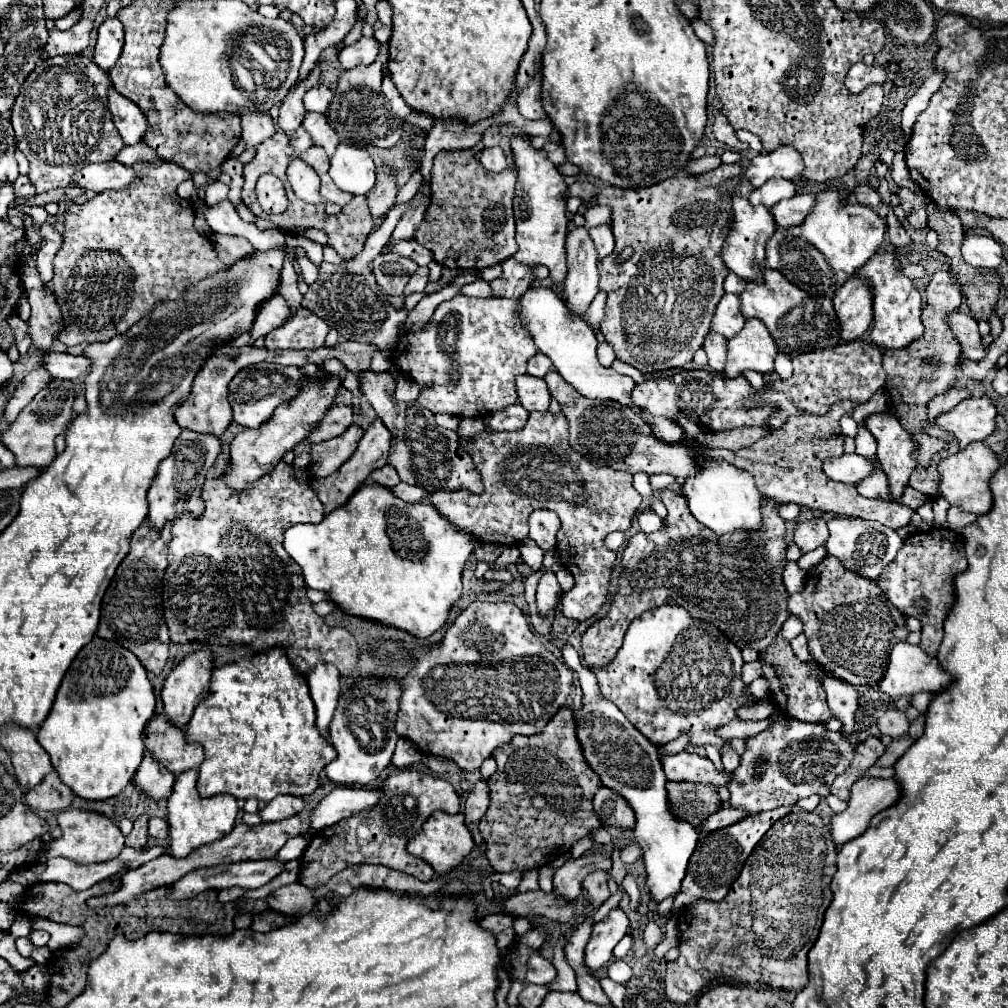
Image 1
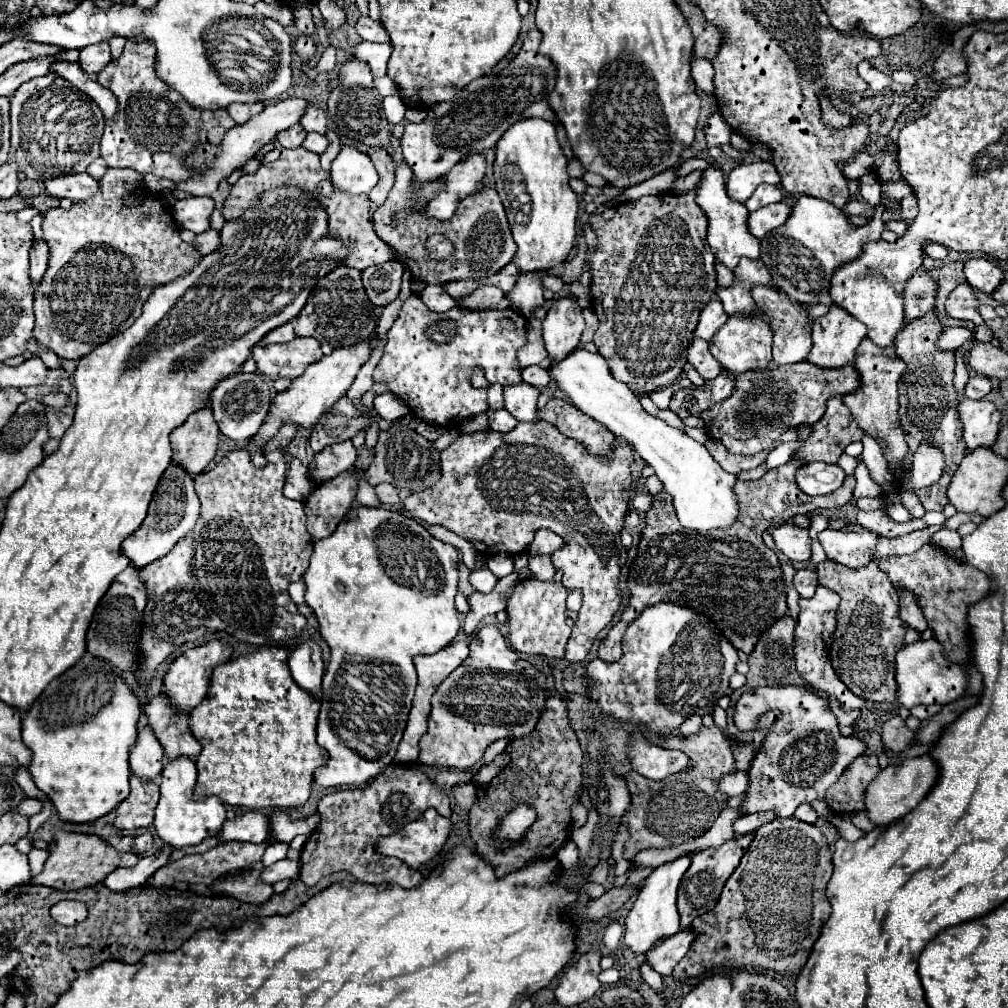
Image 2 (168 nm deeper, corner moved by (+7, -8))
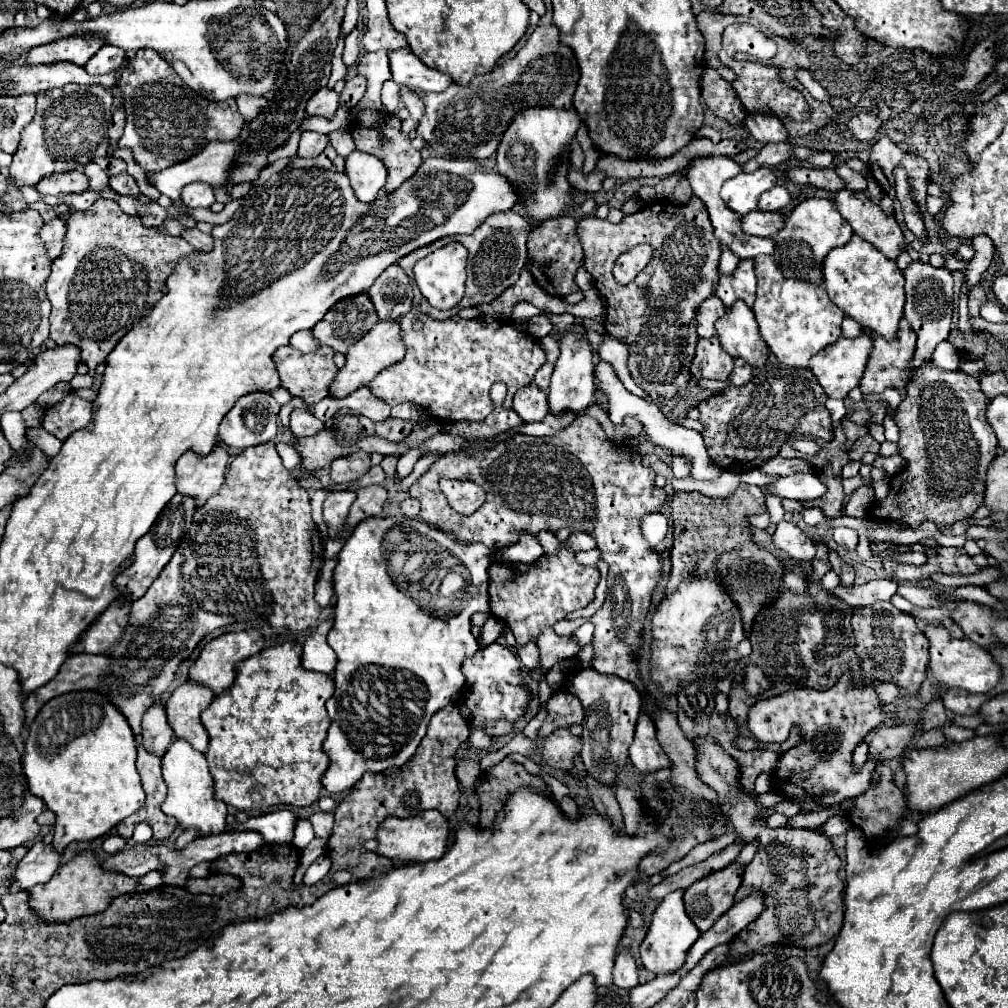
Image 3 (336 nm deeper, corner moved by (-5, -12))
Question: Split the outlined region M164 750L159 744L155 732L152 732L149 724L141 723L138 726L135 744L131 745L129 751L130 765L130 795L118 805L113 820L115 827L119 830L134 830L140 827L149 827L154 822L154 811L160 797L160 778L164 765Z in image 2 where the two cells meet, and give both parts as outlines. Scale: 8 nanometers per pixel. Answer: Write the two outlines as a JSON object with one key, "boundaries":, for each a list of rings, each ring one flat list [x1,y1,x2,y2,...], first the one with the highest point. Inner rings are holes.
{"boundaries":[[[141,723,138,726,135,744,129,751,129,765,131,774,144,781,160,782,164,765,164,750,159,744,155,732,149,724]],[[130,774,130,795,118,805,113,820,119,830,149,827,154,822,154,811,160,797,160,784,140,780]]]}

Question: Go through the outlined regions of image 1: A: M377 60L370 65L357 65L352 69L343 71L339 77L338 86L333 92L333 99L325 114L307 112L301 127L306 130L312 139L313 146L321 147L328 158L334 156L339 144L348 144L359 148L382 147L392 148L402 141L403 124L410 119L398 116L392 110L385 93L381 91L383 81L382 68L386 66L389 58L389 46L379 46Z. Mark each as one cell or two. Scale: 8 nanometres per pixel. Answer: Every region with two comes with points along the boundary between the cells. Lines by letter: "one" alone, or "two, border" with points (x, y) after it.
A: two, border (325, 113), (328, 125), (341, 143)

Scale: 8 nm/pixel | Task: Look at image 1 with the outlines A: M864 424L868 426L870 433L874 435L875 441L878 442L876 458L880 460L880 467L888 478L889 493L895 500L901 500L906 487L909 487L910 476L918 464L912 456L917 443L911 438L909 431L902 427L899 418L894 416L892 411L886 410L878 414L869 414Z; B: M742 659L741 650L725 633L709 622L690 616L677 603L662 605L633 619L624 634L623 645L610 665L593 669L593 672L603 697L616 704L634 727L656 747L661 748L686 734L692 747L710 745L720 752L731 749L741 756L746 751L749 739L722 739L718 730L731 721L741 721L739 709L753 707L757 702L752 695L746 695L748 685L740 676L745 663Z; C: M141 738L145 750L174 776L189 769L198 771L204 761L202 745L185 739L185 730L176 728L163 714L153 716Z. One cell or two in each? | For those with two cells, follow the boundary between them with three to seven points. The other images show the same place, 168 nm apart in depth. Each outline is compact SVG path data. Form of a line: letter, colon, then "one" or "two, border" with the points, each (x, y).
A: one
B: one
C: one

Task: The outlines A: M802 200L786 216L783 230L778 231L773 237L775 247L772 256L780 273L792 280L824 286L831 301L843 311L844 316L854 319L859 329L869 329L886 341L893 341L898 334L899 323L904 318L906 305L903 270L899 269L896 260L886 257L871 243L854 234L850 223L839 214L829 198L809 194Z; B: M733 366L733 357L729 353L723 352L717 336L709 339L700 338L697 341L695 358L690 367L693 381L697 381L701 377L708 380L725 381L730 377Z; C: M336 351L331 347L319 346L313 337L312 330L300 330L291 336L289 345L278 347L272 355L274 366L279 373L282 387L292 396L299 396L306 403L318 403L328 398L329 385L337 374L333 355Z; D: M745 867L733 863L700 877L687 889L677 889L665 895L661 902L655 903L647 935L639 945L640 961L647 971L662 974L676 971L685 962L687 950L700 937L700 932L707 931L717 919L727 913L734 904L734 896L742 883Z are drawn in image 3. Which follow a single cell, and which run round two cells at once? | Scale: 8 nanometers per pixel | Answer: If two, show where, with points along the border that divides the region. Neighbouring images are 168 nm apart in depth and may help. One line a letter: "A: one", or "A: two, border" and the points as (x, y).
A: two, border (853, 233), (848, 241), (833, 248), (826, 255), (823, 264), (822, 284)
B: one
C: two, border (288, 345), (302, 352), (310, 352), (320, 348)
D: two, border (686, 889), (682, 896), (684, 911), (700, 931)

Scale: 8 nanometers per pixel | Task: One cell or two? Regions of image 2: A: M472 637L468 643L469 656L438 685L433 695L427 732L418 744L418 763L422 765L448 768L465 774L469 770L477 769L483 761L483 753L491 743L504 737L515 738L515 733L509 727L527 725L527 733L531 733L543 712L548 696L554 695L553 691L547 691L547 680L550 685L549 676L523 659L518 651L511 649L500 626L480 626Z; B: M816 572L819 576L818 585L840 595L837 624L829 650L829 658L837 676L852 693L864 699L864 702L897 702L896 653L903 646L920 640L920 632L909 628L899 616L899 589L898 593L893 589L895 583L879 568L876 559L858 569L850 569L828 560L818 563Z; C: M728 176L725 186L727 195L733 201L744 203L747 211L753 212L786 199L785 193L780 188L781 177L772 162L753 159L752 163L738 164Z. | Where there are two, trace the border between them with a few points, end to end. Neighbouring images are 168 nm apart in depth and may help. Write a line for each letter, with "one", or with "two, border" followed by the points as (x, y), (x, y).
A: one
B: one
C: two, border (779, 186), (777, 184), (761, 183), (744, 201), (745, 203)

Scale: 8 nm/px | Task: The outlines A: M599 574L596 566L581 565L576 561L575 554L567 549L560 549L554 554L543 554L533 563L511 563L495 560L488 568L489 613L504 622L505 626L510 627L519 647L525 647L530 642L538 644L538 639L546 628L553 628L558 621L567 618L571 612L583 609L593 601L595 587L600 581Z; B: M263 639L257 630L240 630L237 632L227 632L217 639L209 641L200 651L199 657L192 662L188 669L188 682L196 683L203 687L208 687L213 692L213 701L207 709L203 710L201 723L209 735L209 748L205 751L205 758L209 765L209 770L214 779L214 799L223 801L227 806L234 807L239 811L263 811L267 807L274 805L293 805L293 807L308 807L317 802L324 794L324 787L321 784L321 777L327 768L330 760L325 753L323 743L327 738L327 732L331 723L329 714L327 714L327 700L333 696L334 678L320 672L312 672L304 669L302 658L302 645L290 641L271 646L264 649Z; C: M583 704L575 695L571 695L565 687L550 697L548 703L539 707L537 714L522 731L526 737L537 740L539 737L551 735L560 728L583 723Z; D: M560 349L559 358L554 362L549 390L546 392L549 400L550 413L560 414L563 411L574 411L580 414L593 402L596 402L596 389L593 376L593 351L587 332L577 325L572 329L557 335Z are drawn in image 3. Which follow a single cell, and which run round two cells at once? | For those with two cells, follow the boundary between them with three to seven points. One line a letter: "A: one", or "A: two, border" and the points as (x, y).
A: one
B: two, border (264, 649), (241, 660), (236, 665), (231, 684), (214, 696)
C: two, border (548, 703), (546, 717), (539, 727), (538, 734), (540, 736)
D: one

